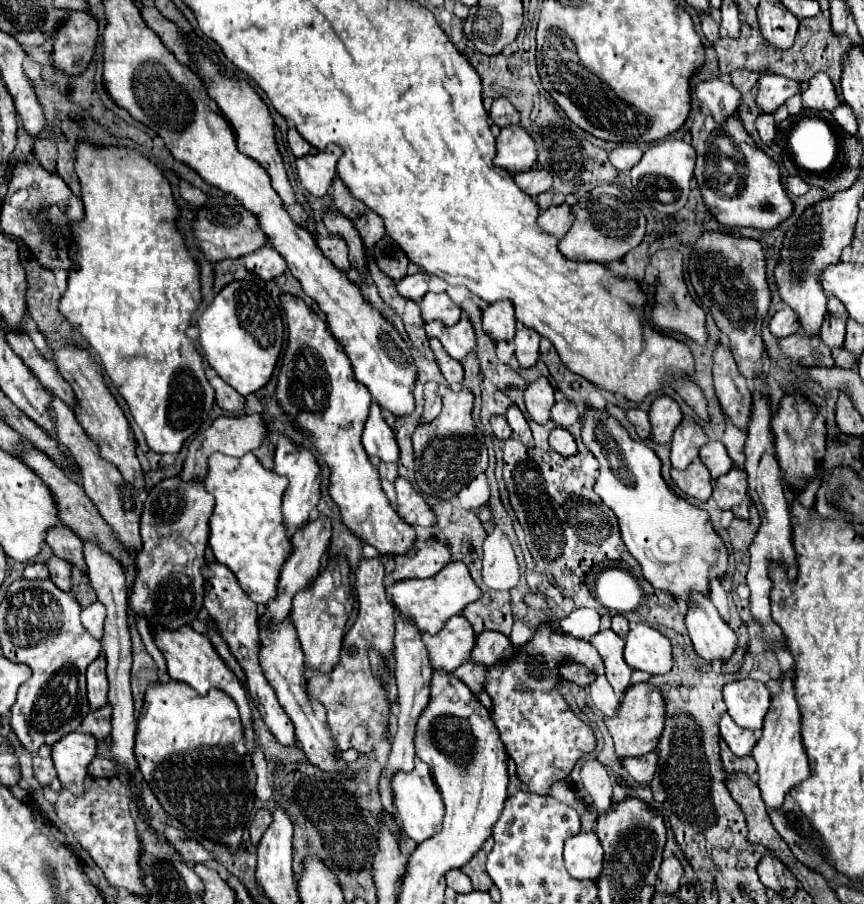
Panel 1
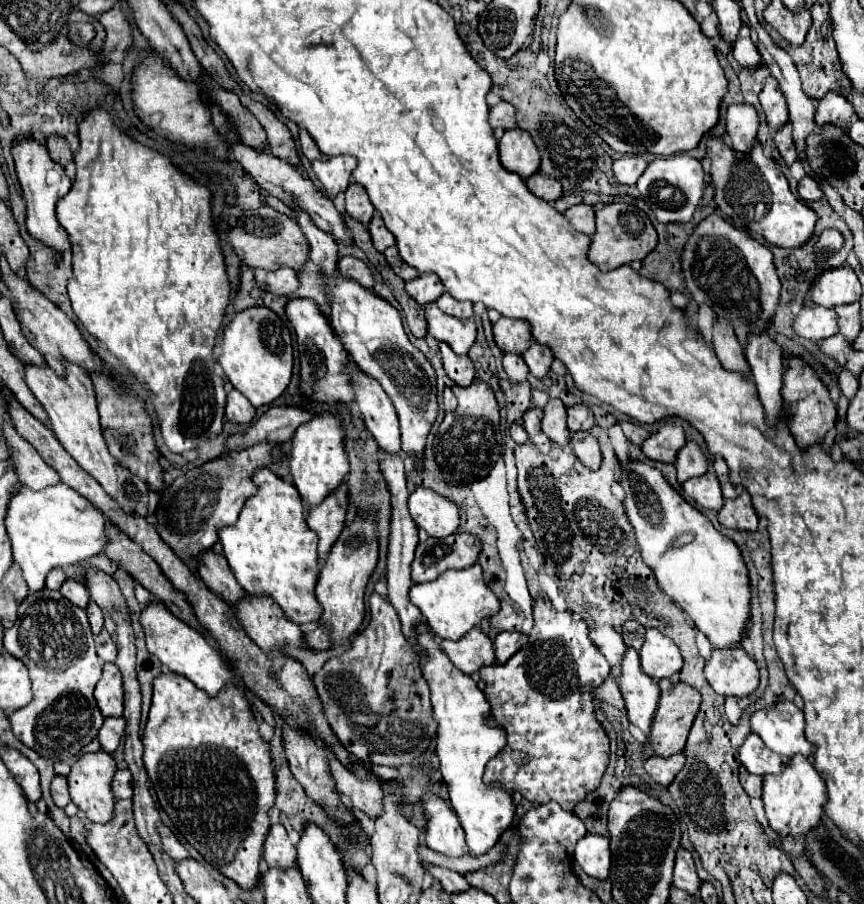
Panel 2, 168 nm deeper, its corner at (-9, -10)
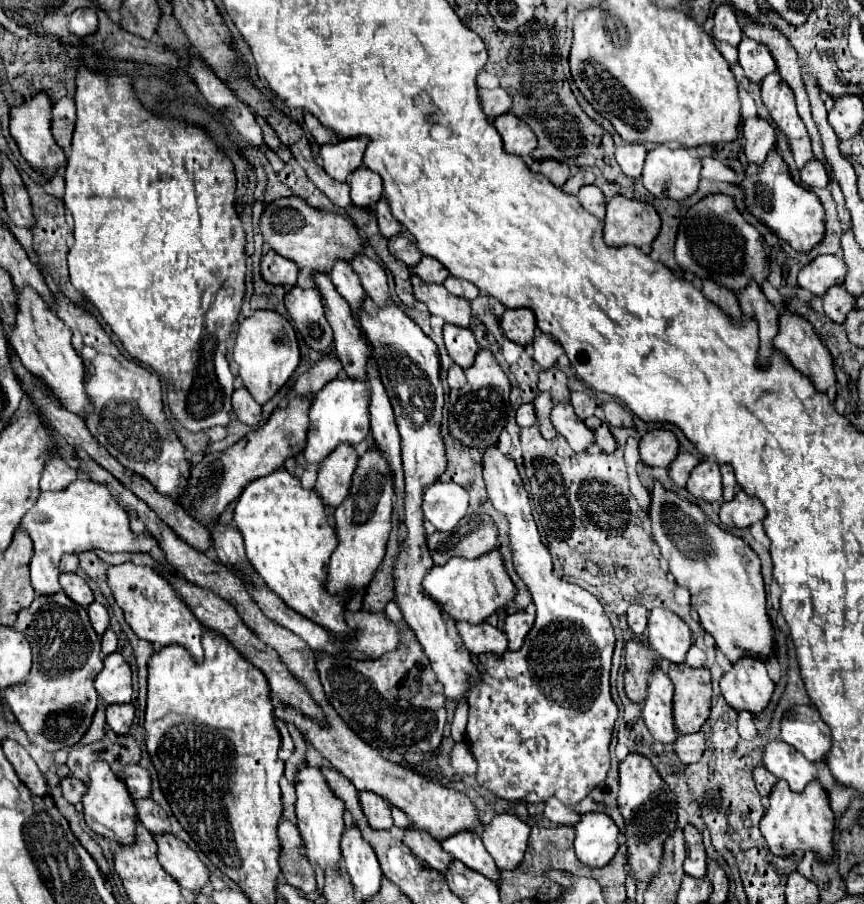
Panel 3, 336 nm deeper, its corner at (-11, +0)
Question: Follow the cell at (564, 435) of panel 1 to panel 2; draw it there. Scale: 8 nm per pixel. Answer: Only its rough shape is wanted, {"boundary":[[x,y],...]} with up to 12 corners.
{"boundary":[[575,432],[571,444],[585,466],[601,466],[601,448],[589,432]]}

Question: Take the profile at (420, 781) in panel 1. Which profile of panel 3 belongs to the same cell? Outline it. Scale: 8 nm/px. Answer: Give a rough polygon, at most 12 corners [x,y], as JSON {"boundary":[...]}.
{"boundary":[[475,830],[441,842],[455,860],[483,872],[495,884],[499,872]]}

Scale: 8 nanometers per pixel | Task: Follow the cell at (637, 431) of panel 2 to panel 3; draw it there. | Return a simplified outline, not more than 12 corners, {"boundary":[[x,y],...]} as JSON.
{"boundary":[[617,402],[601,406],[611,426],[633,428],[631,414]]}

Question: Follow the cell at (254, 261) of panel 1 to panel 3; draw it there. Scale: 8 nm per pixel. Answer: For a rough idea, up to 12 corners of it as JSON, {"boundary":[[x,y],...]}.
{"boundary":[[277,252],[261,258],[261,276],[267,284],[293,288],[299,268]]}

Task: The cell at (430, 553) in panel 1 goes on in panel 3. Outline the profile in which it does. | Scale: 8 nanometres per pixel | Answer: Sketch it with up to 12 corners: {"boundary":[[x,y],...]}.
{"boundary":[[487,514],[427,536],[433,564],[477,558],[497,544]]}

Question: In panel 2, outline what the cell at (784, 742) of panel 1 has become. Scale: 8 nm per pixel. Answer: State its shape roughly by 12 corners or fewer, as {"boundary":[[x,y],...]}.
{"boundary":[[805,756],[763,780],[769,828],[805,836],[821,822],[825,782]]}

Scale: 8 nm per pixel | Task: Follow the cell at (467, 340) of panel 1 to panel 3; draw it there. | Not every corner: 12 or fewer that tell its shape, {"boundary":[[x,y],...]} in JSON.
{"boundary":[[411,278],[415,298],[433,316],[469,328],[471,302],[441,284]]}

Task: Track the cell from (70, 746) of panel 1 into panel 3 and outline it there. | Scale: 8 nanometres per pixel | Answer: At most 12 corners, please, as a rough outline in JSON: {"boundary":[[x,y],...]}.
{"boundary":[[105,760],[89,768],[87,826],[121,844],[135,838],[135,806]]}

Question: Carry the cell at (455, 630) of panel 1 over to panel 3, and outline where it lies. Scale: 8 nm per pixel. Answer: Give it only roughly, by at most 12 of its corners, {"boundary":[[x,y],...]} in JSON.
{"boundary":[[457,622],[469,654],[503,654],[505,632],[489,622]]}

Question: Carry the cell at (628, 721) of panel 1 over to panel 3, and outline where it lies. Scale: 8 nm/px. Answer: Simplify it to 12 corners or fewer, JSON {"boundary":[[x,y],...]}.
{"boundary":[[671,664],[673,720],[699,732],[711,708],[707,668]]}

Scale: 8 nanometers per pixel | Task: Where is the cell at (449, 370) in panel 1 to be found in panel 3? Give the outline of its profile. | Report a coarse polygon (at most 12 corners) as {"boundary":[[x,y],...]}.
{"boundary":[[443,326],[445,348],[455,364],[469,368],[479,352],[469,328]]}

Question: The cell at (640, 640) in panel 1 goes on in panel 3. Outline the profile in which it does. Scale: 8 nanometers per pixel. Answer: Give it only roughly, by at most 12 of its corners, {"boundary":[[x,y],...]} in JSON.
{"boundary":[[671,610],[649,612],[649,646],[683,662],[689,626]]}

